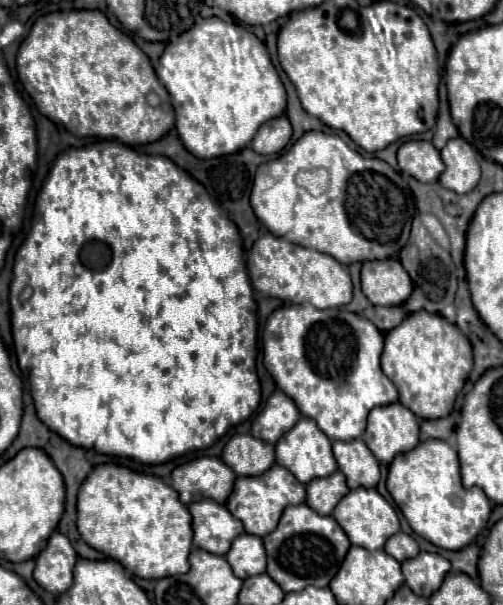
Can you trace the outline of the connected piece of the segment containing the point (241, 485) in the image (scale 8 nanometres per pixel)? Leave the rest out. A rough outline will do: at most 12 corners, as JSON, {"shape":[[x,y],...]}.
{"shape":[[274,464],[236,478],[226,508],[248,534],[276,530],[306,486]]}

